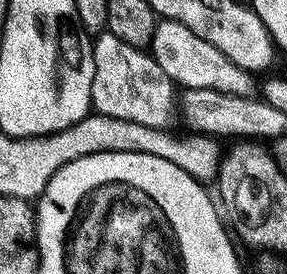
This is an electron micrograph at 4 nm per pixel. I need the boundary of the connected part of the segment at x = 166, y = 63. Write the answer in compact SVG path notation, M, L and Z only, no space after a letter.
M162 19L155 30L155 38L151 49L153 61L173 80L181 90L215 90L219 94L252 97L254 73L243 70L223 54L223 50L215 50L211 42L199 38L185 24L177 20Z

